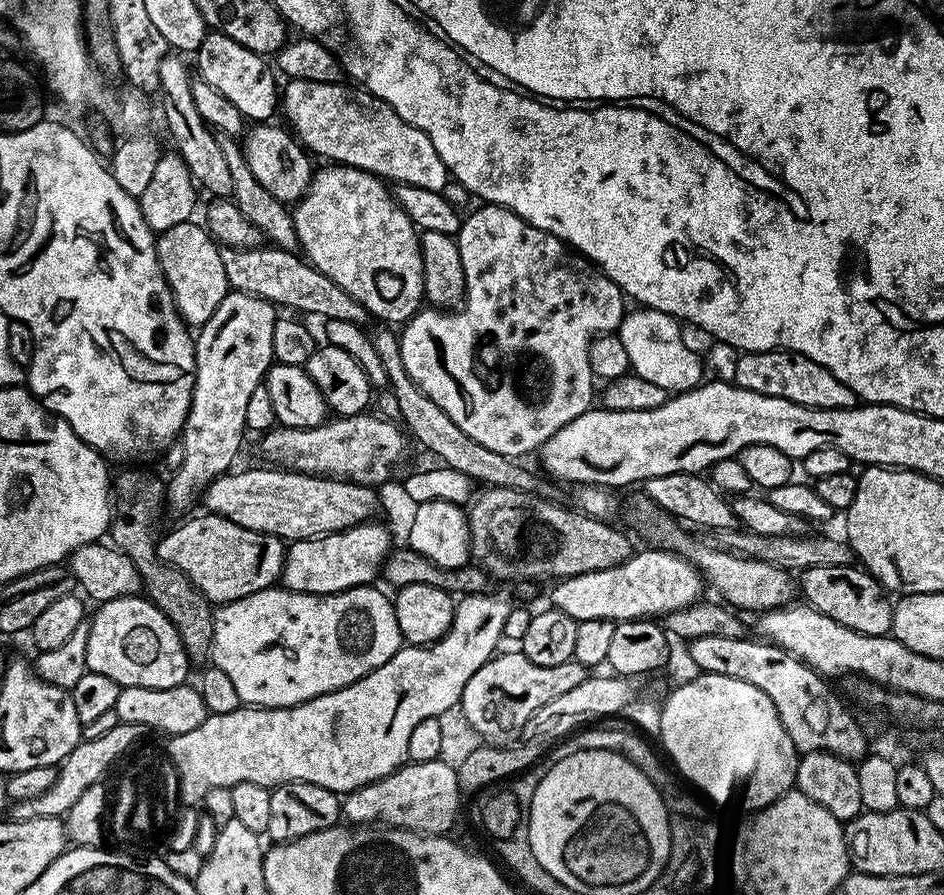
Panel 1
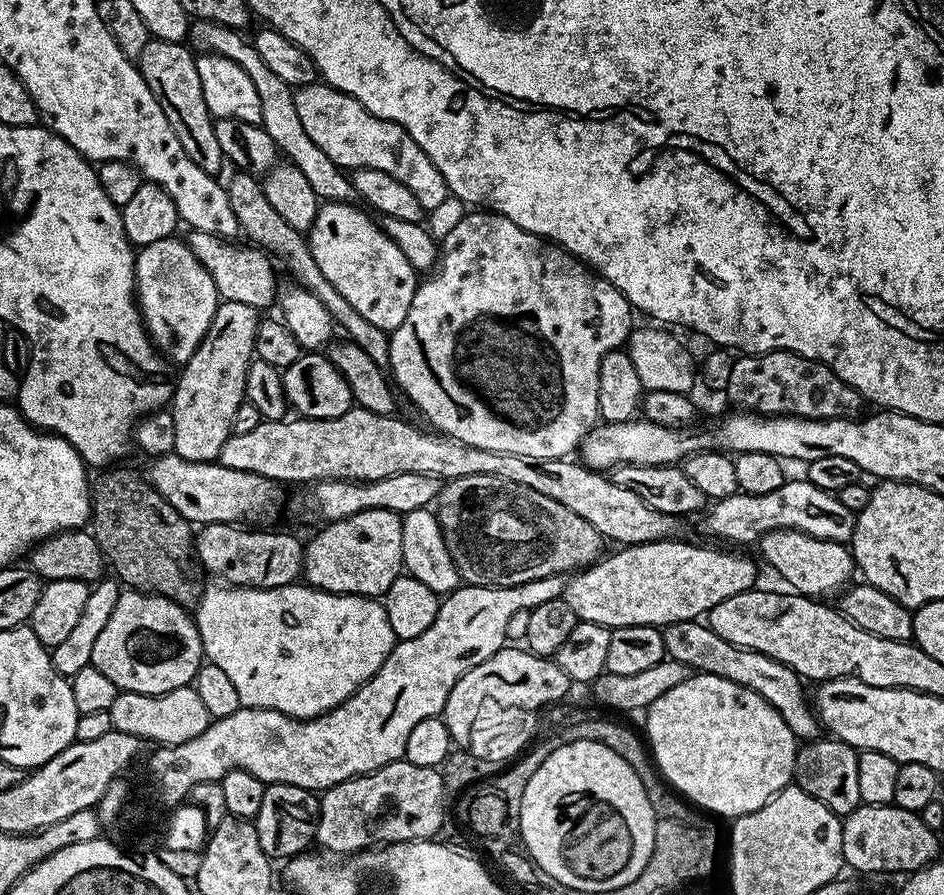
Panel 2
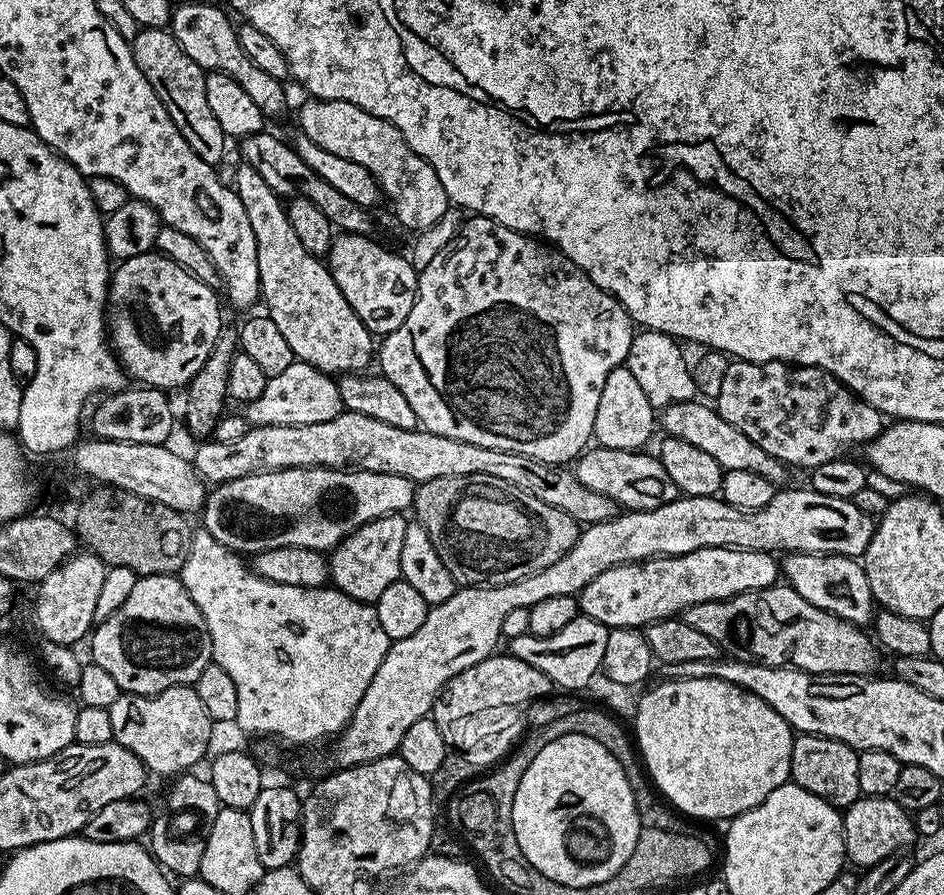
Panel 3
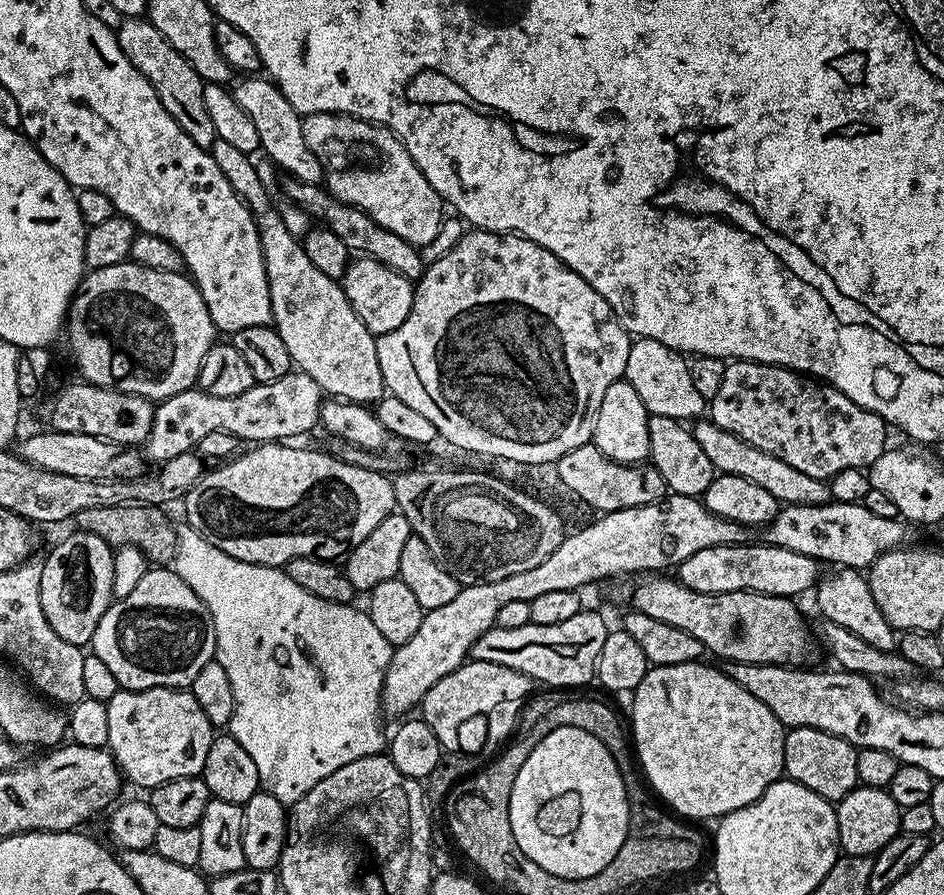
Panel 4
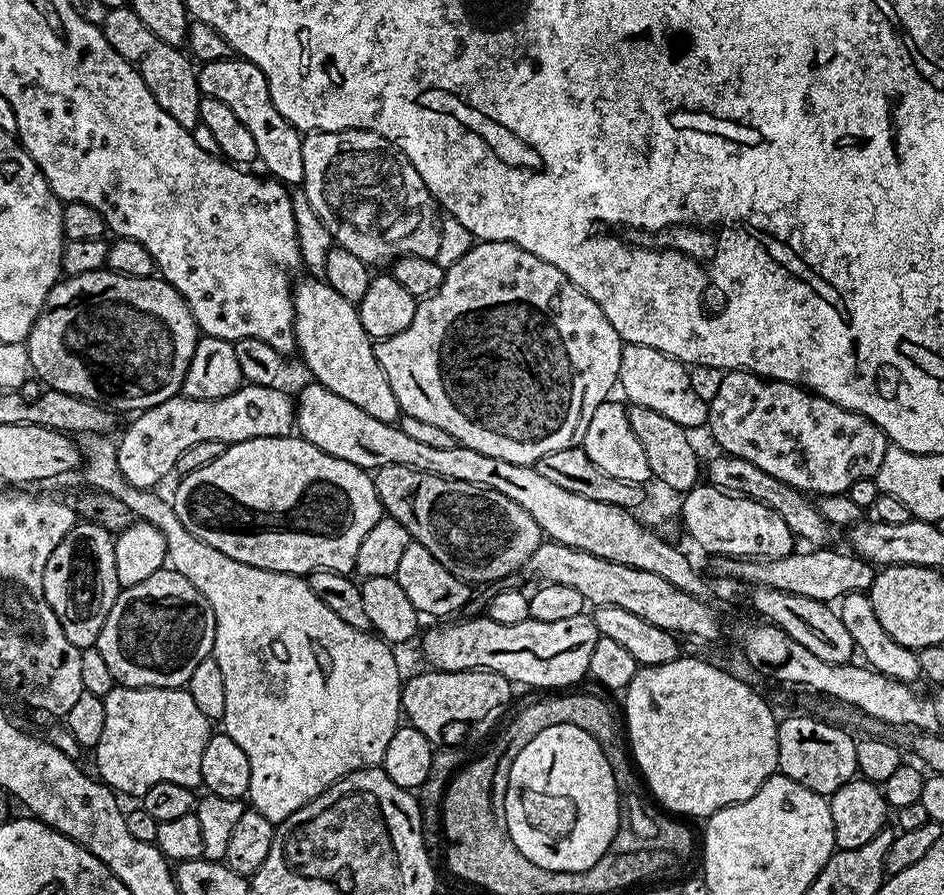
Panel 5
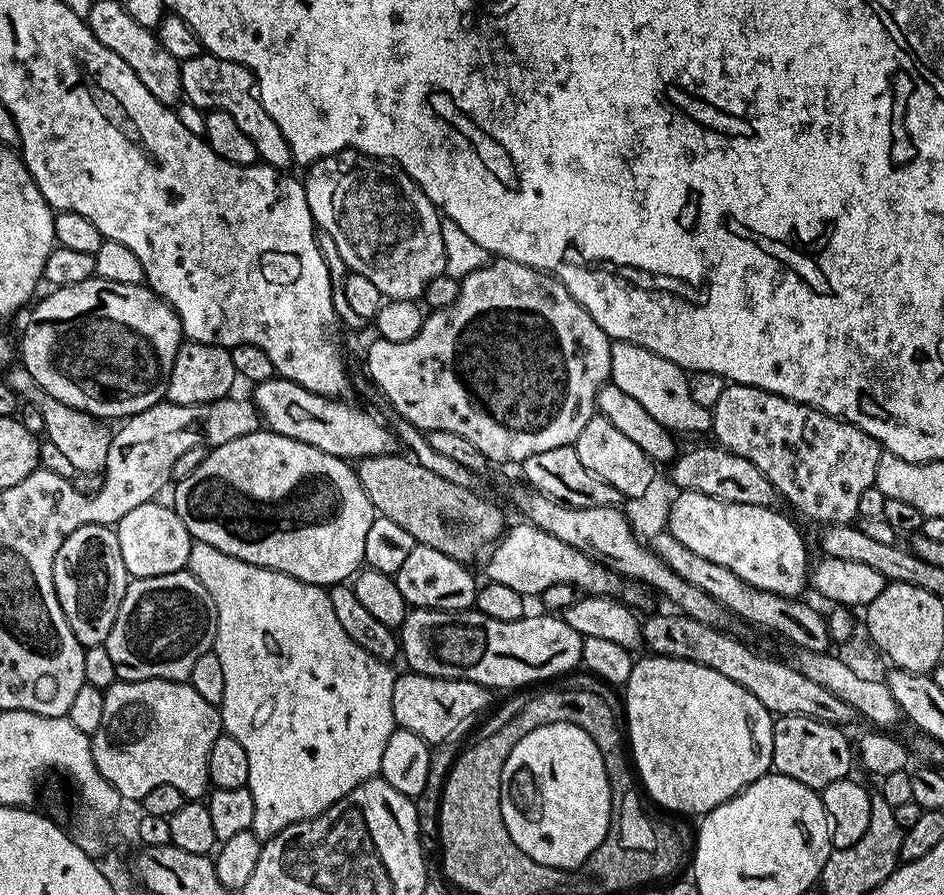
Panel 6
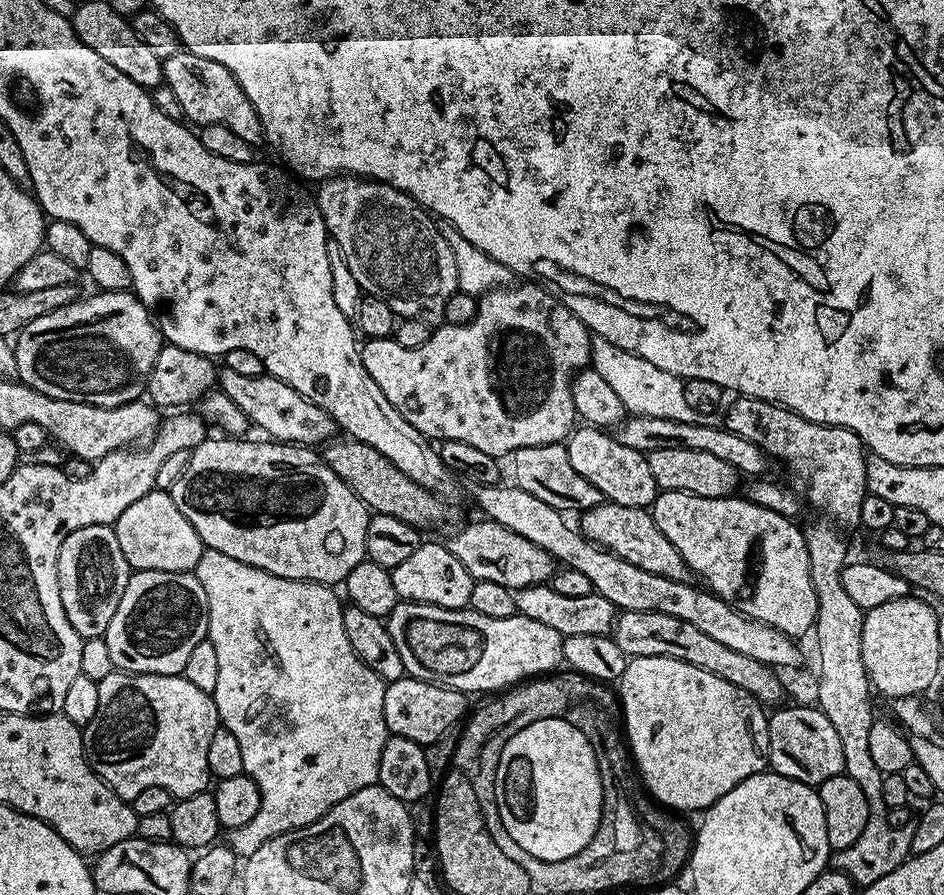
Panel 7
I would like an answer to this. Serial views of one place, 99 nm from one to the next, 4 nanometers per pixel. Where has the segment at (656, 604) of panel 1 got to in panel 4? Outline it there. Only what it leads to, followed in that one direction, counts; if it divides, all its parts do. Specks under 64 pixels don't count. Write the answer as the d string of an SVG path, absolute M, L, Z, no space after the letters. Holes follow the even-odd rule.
M745 542L723 544L698 550L698 554L690 554L690 558L678 566L678 579L690 590L698 590L702 594L761 592L771 596L800 598L807 588L808 591L815 589L818 583L816 568L818 561L806 554L798 554L767 542Z

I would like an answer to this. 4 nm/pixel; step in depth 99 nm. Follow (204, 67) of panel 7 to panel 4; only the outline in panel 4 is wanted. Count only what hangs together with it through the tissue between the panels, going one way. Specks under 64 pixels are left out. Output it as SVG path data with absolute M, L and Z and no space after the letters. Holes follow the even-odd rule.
M248 74L237 79L231 85L230 91L234 102L238 102L238 106L246 110L250 122L254 122L263 155L272 160L281 173L311 184L320 184L325 179L324 165L316 157L314 150L306 146L306 138L302 138L301 113L296 112L294 106L290 106L290 102L271 79L260 74Z

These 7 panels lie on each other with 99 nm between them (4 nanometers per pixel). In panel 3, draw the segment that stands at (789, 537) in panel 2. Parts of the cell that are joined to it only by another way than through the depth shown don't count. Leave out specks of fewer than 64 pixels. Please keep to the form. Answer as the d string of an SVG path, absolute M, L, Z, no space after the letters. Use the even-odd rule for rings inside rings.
M794 552L783 557L782 576L788 587L802 594L802 598L806 598L814 606L833 612L838 618L857 626L873 623L872 591L864 573L864 565L859 559L835 556L833 552Z

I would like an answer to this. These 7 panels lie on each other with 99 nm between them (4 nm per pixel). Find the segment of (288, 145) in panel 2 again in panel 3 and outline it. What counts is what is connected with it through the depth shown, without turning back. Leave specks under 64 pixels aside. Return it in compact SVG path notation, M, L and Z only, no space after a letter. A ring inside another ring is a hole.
M177 3L173 7L170 21L172 37L205 72L216 71L234 78L265 117L280 115L286 108L285 85L280 80L271 78L270 74L263 73L254 62L250 62L250 54L246 54L246 50L242 50L242 44L238 42L237 25L232 24L233 17L221 8L216 4Z

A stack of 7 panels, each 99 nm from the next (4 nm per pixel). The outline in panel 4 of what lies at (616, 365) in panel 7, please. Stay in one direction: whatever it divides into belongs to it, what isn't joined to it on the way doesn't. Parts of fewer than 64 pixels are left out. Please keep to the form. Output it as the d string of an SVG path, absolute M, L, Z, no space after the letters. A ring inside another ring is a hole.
M636 338L630 346L630 358L626 358L623 379L627 380L630 386L634 386L634 390L638 390L638 398L642 398L649 414L692 422L705 415L706 401L702 394L698 394L698 389L690 378L688 365L689 361L670 346Z

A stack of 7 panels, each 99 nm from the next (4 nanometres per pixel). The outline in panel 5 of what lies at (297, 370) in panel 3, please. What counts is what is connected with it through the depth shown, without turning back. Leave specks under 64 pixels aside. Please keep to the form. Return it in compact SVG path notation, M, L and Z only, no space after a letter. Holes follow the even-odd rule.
M245 383L228 397L220 397L217 400L192 400L183 394L171 396L158 406L145 408L133 420L136 421L125 430L124 437L119 438L116 445L118 466L128 484L136 488L152 490L157 487L156 483L163 476L173 475L176 463L182 458L182 454L199 443L217 440L229 445L254 438L293 435L296 428L296 406L293 397L288 397L280 386L258 386Z

